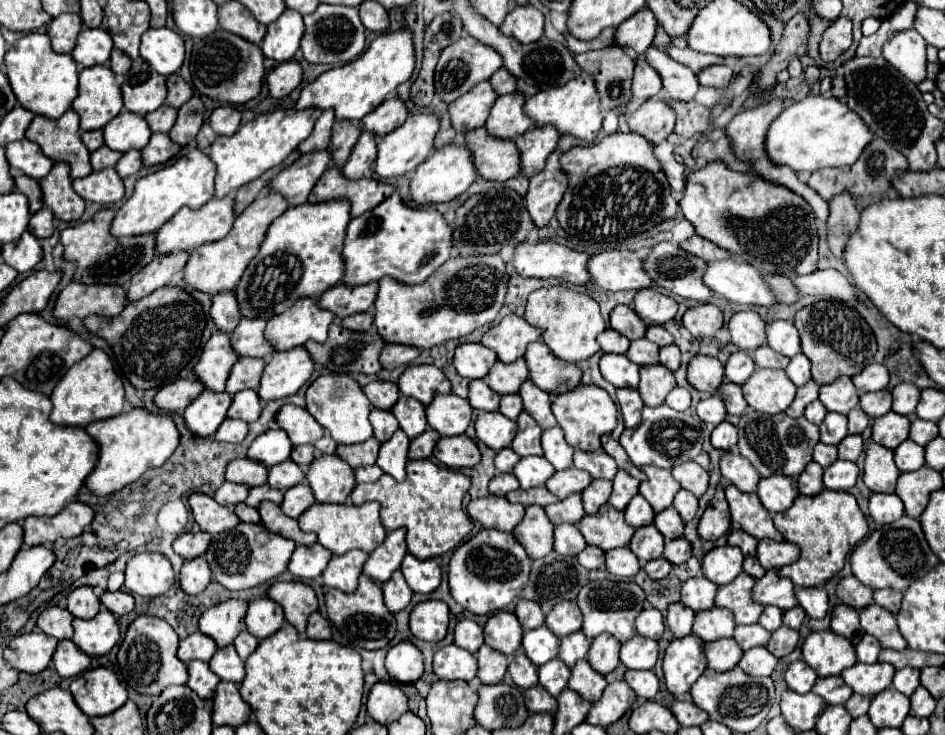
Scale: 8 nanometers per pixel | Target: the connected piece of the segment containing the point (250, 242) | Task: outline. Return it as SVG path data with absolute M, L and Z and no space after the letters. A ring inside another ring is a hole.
M267 192L265 198L261 196L253 204L249 204L249 208L243 210L237 216L231 232L223 240L217 240L217 242L211 242L211 244L203 244L203 246L199 246L199 248L195 248L191 252L191 258L189 258L187 266L185 266L187 284L191 284L197 290L209 292L209 294L217 294L221 290L233 290L239 284L239 280L241 280L245 268L249 266L249 262L253 260L253 256L257 256L257 252L261 248L261 242L265 240L267 228L287 208L289 208L287 200L281 194L277 194L277 192Z

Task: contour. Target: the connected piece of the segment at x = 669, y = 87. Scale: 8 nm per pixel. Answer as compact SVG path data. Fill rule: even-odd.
M653 46L645 54L647 54L647 62L659 72L663 80L663 88L667 90L667 96L671 100L689 102L695 98L699 90L699 80L687 66L675 62L673 58L655 50Z

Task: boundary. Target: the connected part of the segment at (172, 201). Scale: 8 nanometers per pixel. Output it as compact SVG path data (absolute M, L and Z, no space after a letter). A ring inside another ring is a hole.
M193 148L185 156L175 158L171 164L137 180L133 196L119 208L113 220L113 236L141 236L159 230L181 206L201 208L215 196L215 164L209 156Z

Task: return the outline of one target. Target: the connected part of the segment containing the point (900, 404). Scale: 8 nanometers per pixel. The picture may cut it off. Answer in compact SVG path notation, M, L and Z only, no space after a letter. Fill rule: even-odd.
M905 382L897 384L891 394L893 394L893 412L903 414L903 416L915 414L915 406L921 394L921 390L915 384L905 384Z

